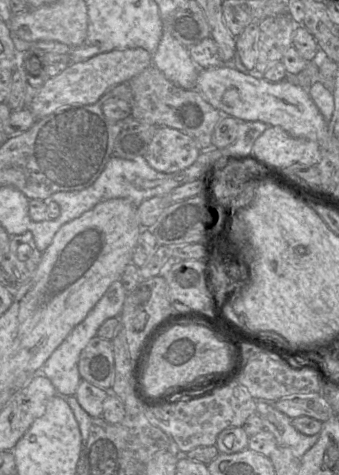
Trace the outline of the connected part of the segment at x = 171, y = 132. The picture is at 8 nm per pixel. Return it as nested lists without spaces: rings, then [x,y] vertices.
[[[158,127],[144,158],[158,172],[176,173],[195,163],[201,150],[195,140],[180,130]]]

